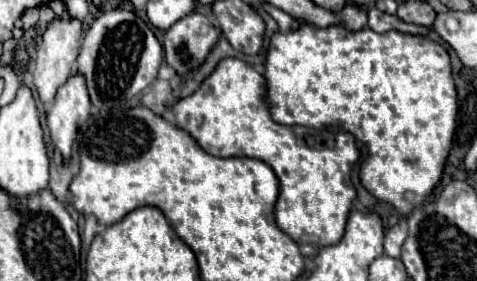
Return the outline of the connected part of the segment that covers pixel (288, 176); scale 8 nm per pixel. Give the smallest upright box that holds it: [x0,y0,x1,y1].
[175,59,361,247]

